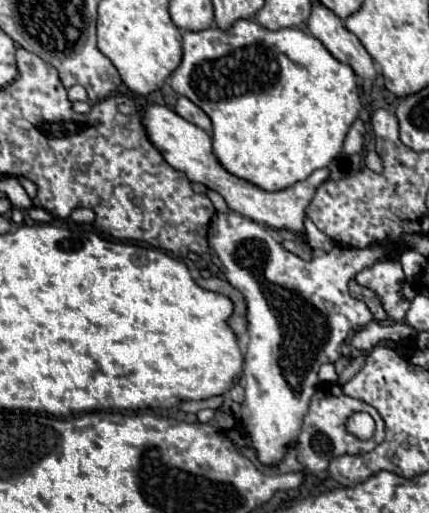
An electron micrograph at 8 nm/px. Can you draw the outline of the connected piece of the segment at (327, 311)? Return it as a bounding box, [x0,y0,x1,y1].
[209,211,383,465]

